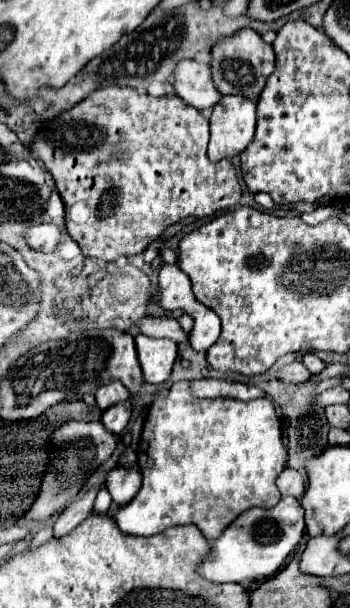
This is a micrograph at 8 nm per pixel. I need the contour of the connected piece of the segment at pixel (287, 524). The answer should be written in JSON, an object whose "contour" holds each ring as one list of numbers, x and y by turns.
{"contour":[[282,498,274,508,250,508,238,516,224,534,212,542,212,552,200,566,200,574,212,582,250,582,268,578,300,544,304,536,304,508,296,498]]}

